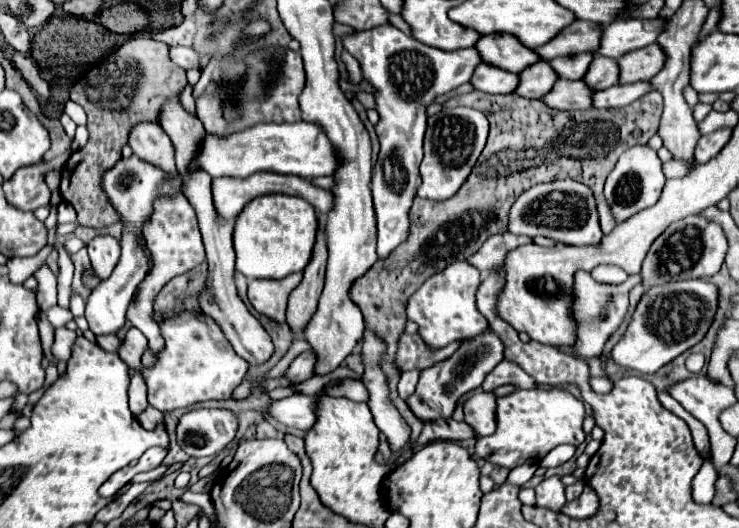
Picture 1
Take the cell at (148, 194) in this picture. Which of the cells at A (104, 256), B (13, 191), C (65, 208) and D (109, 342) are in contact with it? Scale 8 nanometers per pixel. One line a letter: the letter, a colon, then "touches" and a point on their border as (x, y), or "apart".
A: touches (116, 262)
B: apart
C: apart
D: touches (106, 333)

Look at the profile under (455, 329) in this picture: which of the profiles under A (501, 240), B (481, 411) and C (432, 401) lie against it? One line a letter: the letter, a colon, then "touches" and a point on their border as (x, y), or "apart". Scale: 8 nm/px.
A: touches (476, 267)
B: apart
C: touches (481, 333)

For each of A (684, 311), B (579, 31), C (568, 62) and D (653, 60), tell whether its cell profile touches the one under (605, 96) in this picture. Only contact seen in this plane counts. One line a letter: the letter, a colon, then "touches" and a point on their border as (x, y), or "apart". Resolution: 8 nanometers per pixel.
A: apart
B: apart
C: apart
D: touches (633, 83)

